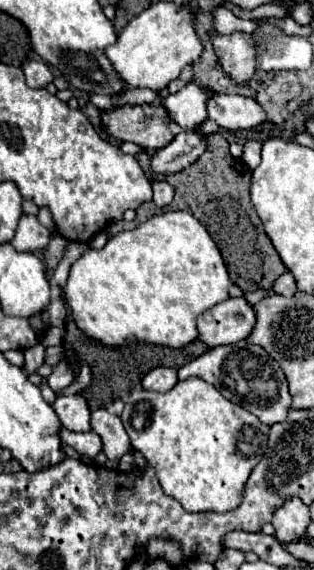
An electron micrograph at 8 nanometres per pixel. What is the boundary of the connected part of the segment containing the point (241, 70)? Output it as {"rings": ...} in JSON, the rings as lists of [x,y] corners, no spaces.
{"rings":[[[247,33],[231,35],[213,35],[213,47],[219,55],[221,67],[237,81],[245,83],[255,73],[255,47],[253,39]]]}

